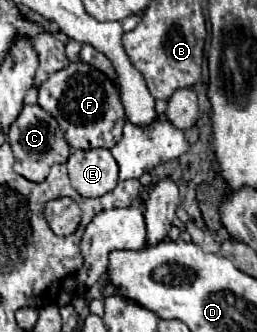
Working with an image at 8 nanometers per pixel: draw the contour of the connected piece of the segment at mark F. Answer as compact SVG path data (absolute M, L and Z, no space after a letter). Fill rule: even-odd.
M71 62L67 68L51 74L51 78L39 86L39 106L59 122L69 146L75 150L111 150L111 146L119 142L127 122L117 86L107 74L85 62Z

